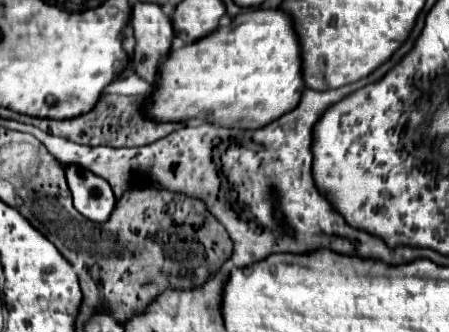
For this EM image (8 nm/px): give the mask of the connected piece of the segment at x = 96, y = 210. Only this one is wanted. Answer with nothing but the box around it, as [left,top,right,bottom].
[65,167,115,223]

